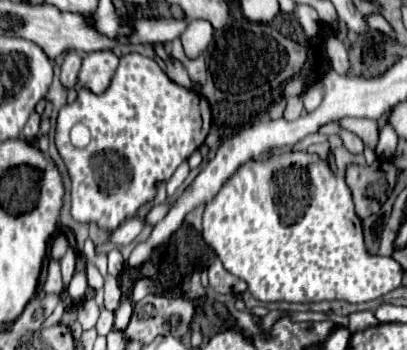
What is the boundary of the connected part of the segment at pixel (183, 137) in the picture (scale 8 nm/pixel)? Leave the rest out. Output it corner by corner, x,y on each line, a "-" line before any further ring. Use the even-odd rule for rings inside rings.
138,53
124,55
124,67
118,67
118,69
116,69
112,81
110,81
110,85
108,85
108,89
106,89
104,93
92,93
90,89
78,89
76,101
70,103
70,105
64,105
64,107
60,109
60,113
58,113
58,123
56,123
56,147
58,147
62,159
64,159
66,167
68,167
70,179
72,179
72,189
70,189
70,193
72,193
72,217
74,217
76,221
82,221
82,223
94,221
94,223
98,223
98,227
102,227
102,229
116,229
126,217
130,217
134,211
138,211
144,203
148,203
148,201
154,197
154,193
156,193
156,183
158,183
158,181
168,181
168,179
172,177
172,173
178,169
178,165
180,165
182,161
186,161
186,159
206,141
206,137
208,137
208,133
210,133
210,127
212,127
212,113
210,113
208,99
206,99
204,95
198,95
198,93
194,93
192,89
186,89
186,87
182,87
182,85
178,85
178,83
174,83
174,81
170,81
168,75
160,69
160,65
158,65
154,59
150,59
150,57
144,57
144,55
138,55
-
76,123
84,123
84,125
90,129
90,133
92,133
92,141
90,141
90,145
84,147
84,149
78,149
78,147
74,147
74,145
70,143
70,131
72,131
72,127
74,127

